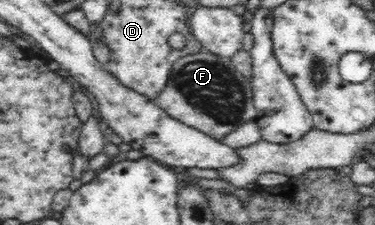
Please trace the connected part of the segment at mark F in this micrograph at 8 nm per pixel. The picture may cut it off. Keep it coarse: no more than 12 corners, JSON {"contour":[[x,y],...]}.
{"contour":[[203,50],[154,100],[219,140],[255,120],[249,81]]}

